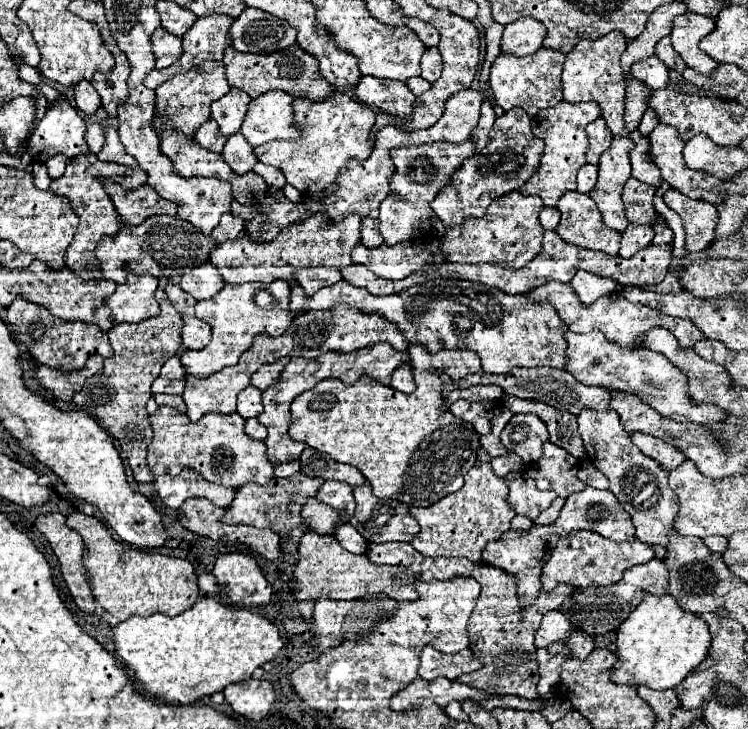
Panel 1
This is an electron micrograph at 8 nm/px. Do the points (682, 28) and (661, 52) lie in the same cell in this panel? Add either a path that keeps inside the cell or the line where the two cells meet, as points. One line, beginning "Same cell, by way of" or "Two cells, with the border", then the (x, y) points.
Two cells, with the border (670, 36), (675, 52), (677, 52), (677, 54), (679, 54), (679, 56), (683, 58), (686, 67)

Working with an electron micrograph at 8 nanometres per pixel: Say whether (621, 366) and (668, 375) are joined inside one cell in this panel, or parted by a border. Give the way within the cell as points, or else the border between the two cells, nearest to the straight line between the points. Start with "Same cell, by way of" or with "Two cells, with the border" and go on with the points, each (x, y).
Same cell, by way of (644, 366)

